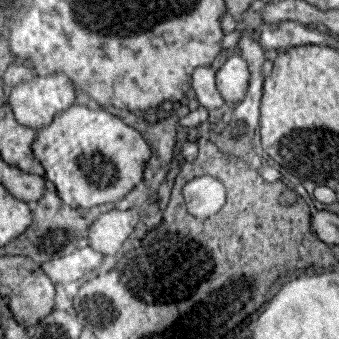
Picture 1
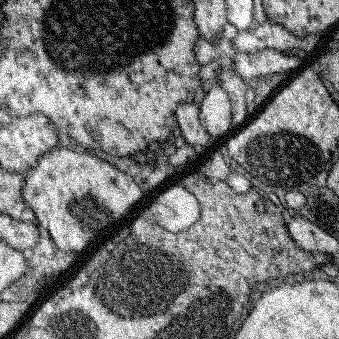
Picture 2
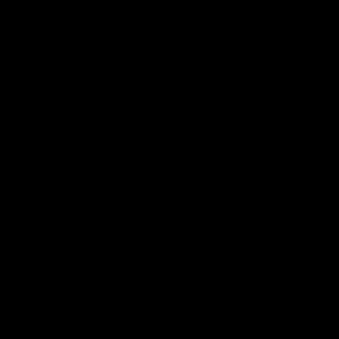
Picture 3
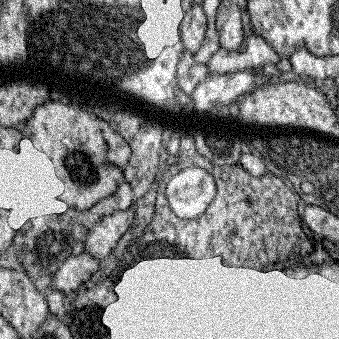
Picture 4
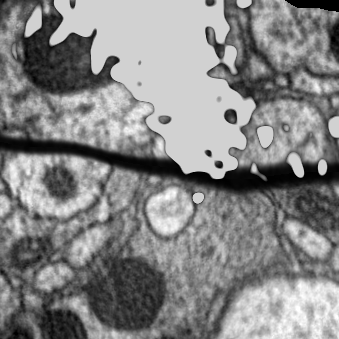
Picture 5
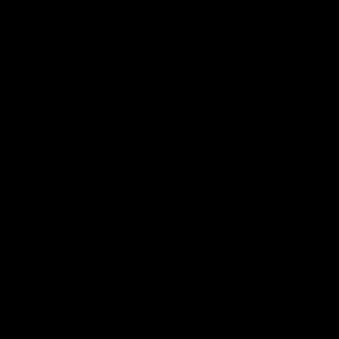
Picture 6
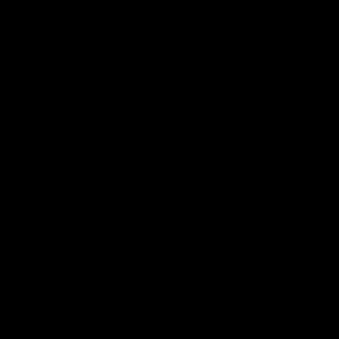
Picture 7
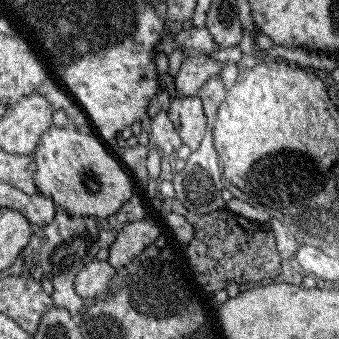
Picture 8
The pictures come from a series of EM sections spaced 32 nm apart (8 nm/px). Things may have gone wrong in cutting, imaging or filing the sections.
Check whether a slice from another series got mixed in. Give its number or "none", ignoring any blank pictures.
none

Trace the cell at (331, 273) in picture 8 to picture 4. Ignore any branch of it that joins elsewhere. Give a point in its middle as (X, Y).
(325, 225)

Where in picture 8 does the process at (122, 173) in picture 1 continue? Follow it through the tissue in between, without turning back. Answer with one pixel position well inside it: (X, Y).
(85, 175)

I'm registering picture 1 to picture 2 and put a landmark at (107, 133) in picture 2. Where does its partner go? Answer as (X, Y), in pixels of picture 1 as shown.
(120, 91)

